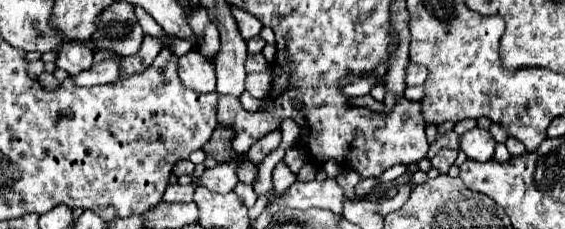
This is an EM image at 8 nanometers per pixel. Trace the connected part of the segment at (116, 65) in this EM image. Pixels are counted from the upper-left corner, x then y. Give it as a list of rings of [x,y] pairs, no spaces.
[[[111,55],[109,59],[95,63],[91,69],[79,73],[75,77],[77,85],[107,85],[107,83],[115,83],[121,79],[121,61],[123,55]]]

